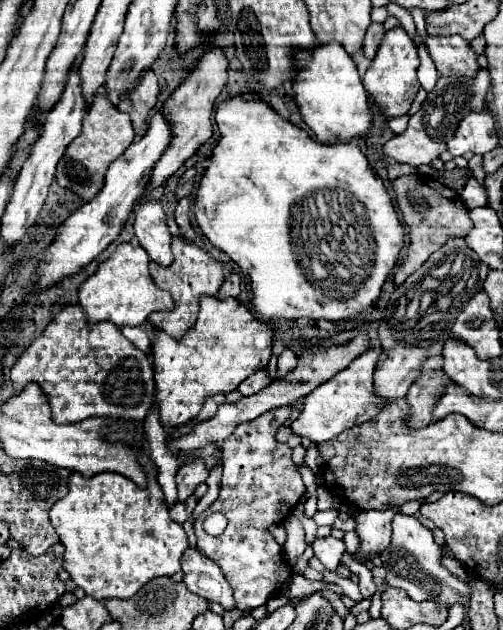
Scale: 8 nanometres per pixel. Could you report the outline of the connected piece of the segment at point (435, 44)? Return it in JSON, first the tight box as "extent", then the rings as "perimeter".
{"extent":[427,37,479,79],"perimeter":[[[427,37],[427,51],[441,77],[467,77],[471,79],[479,71],[477,53],[471,45],[459,37]]]}

